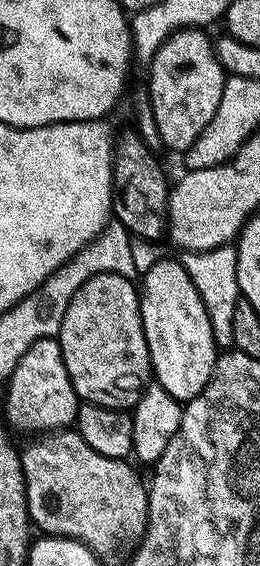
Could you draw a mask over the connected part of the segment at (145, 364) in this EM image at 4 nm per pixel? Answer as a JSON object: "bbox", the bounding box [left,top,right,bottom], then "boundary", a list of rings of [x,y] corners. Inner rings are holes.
{"bbox":[55,272,151,410],"boundary":[[[104,272],[83,282],[83,286],[75,290],[75,298],[71,298],[67,314],[63,314],[63,326],[55,339],[61,344],[63,362],[67,366],[71,386],[77,397],[86,404],[131,410],[151,382],[149,351],[141,317],[141,297],[138,285],[133,280],[114,272]]]}

